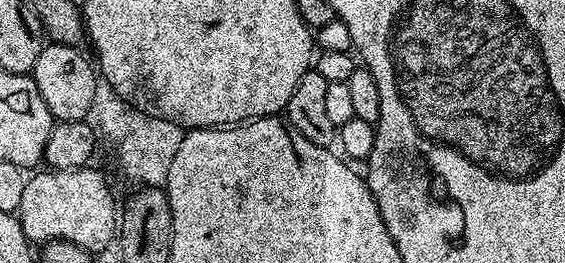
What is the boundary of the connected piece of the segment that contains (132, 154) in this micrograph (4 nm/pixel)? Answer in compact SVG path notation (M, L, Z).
M102 78L97 80L94 100L91 101L91 108L88 109L86 122L104 142L106 140L115 149L124 173L131 180L139 181L137 183L142 186L164 186L171 163L181 144L183 134L181 127L174 122L151 117L150 114L135 109L119 98L111 89L110 83Z

